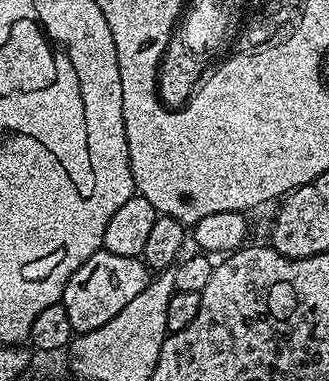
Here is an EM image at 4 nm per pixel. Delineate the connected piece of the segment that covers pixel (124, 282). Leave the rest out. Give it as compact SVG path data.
M105 249L89 256L65 284L62 303L72 331L76 335L87 334L108 324L135 296L141 295L152 279L142 257L113 256L113 252Z

